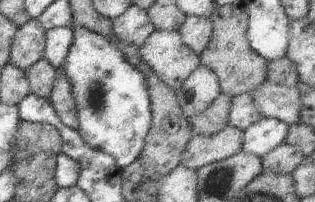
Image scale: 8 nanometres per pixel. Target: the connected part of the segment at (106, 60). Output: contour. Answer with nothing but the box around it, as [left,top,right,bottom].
[63,27,152,168]

